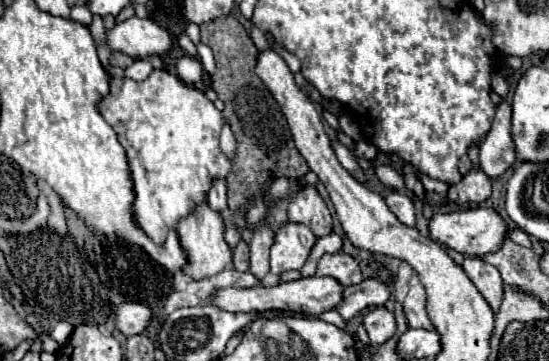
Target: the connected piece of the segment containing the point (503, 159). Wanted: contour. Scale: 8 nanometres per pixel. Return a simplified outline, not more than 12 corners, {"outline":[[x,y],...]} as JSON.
{"outline":[[510,102],[496,108],[480,144],[480,166],[492,180],[516,162]]}

